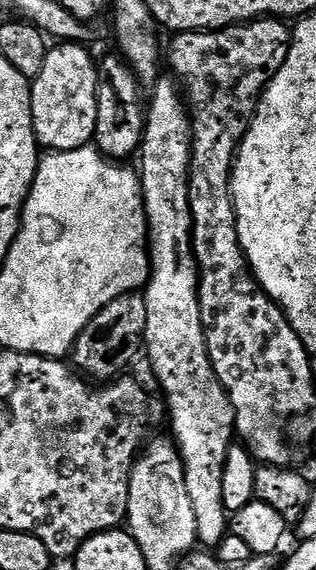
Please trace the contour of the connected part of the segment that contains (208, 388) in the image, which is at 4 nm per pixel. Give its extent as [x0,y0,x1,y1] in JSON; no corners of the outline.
[137,76,236,548]

